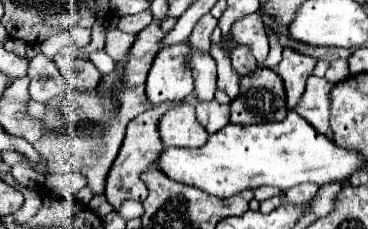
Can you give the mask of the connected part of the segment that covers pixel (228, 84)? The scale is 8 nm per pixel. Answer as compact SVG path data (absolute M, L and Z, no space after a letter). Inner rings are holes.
M212 46L212 57L217 65L217 87L224 90L230 98L238 96L238 84L240 84L240 74L236 74L230 66L230 60L222 54L220 48Z

